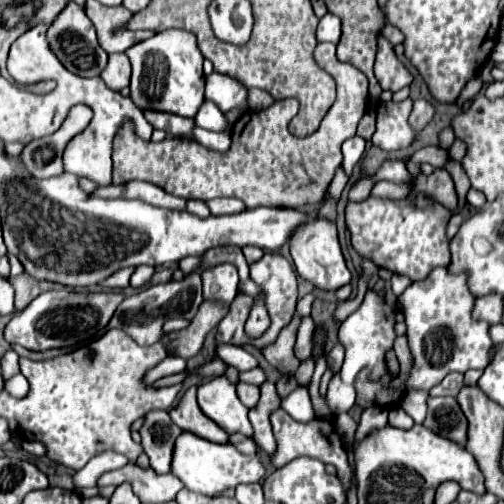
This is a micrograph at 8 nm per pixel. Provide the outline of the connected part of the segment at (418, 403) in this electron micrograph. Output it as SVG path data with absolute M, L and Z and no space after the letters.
M408 391L406 399L404 399L403 410L414 419L414 423L422 423L427 413L428 395L422 391Z

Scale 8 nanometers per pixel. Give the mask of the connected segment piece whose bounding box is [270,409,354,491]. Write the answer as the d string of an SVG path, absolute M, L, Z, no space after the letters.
M276 409L272 415L270 415L270 421L274 423L274 439L276 439L276 451L274 455L270 455L270 463L274 467L282 467L286 465L288 461L296 459L296 457L312 457L312 459L320 459L322 463L332 463L336 467L336 475L340 479L340 483L344 485L344 489L348 491L352 487L352 481L354 481L354 471L352 471L352 465L348 463L348 455L346 451L342 451L342 443L340 441L330 441L324 433L322 433L322 423L318 419L312 419L310 423L298 423L294 421L284 409Z

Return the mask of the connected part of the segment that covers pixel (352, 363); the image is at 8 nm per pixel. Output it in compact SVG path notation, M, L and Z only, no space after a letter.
M368 289L362 305L340 325L340 331L338 331L338 339L346 347L346 359L342 365L342 379L346 383L352 383L356 379L358 371L366 365L372 365L374 379L378 379L384 373L384 369L386 369L384 353L386 353L386 349L392 347L392 343L396 339L394 323L396 323L396 309L386 305L374 291Z

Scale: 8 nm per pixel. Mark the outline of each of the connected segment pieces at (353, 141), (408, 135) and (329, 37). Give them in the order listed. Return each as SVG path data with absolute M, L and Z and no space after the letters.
M350 137L348 141L344 141L344 145L342 145L342 155L344 155L342 165L344 165L348 175L352 173L352 167L360 161L364 147L366 147L366 141L362 137Z
M404 99L400 103L380 103L376 109L376 133L374 145L384 151L404 149L414 141L414 131L408 125L408 115L412 101Z
M326 13L318 23L316 39L318 39L318 43L338 43L338 39L340 39L340 21L338 21L338 17Z

